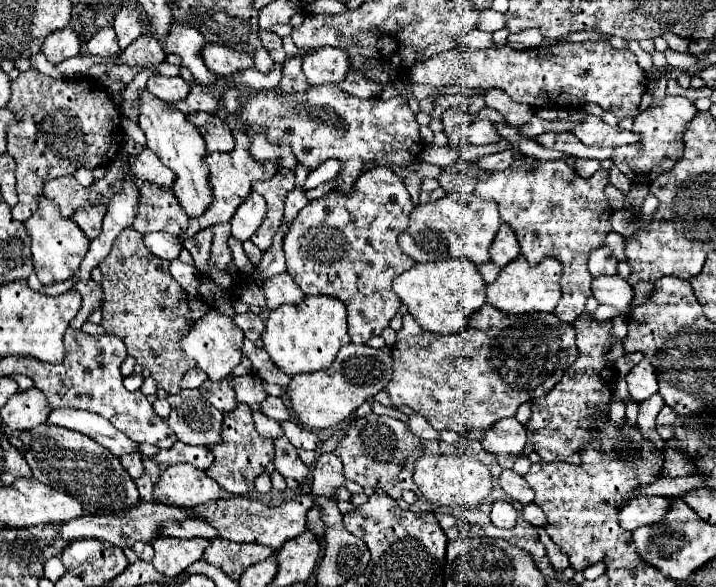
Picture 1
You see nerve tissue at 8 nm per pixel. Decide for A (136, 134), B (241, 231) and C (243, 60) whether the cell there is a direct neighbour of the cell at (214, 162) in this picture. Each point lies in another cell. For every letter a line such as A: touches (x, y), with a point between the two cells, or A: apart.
A: apart
B: touches (239, 206)
C: apart

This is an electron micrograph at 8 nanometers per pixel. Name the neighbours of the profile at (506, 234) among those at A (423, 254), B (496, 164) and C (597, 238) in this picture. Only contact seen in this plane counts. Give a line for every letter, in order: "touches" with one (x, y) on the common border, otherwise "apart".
A: touches (492, 242)
B: apart
C: touches (514, 234)

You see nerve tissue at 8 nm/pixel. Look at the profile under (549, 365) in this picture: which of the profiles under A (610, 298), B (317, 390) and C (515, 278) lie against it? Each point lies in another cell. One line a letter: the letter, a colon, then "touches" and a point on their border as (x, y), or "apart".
A: apart
B: touches (391, 367)
C: touches (515, 313)

